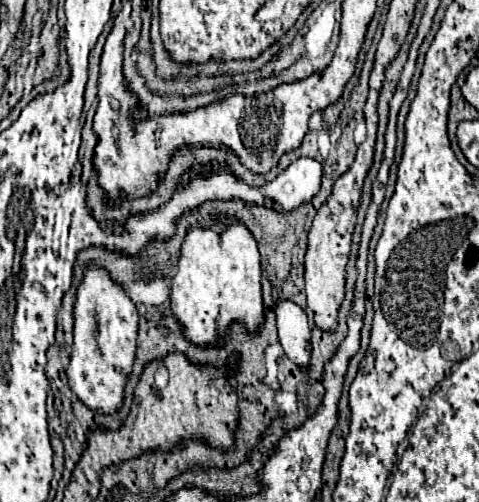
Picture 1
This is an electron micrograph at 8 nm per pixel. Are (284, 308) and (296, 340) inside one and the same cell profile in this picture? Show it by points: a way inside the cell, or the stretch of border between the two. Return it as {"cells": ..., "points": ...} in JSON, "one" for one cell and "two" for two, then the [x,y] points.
{"cells":"one","points":[[292,326]]}

